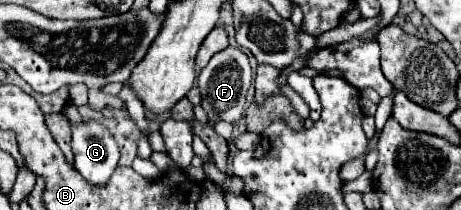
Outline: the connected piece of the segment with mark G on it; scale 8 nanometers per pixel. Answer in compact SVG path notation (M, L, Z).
M97 120L71 124L75 170L93 184L105 184L119 162L119 146L111 130Z

